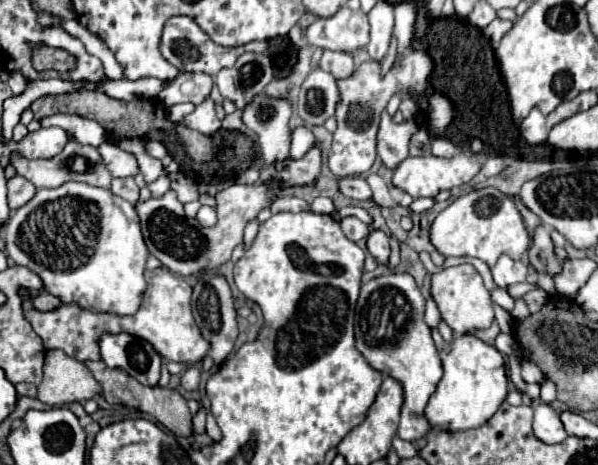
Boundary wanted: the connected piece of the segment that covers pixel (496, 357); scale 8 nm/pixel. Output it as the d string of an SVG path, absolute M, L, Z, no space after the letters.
M473 334L455 338L439 352L439 356L443 364L443 378L425 408L425 418L431 424L431 430L457 432L483 426L499 410L509 392L505 358L495 346L489 346Z

